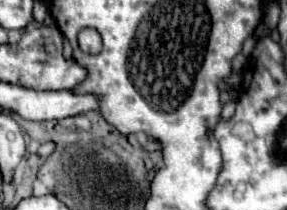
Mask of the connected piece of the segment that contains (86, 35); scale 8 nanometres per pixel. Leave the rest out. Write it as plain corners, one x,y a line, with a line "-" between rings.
81,29
78,34
78,44
85,53
99,53
101,51
101,35
95,29

